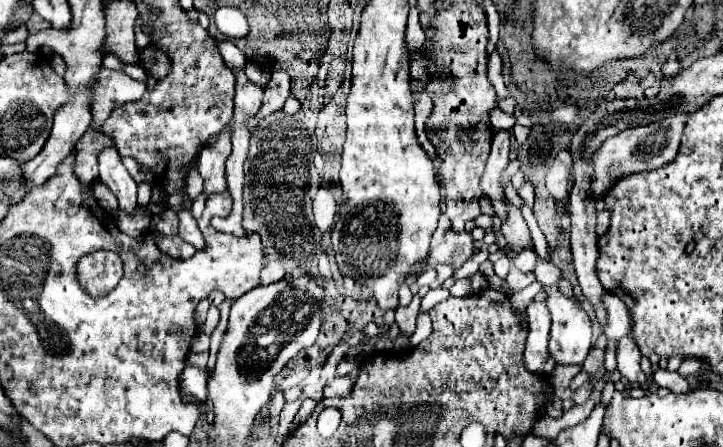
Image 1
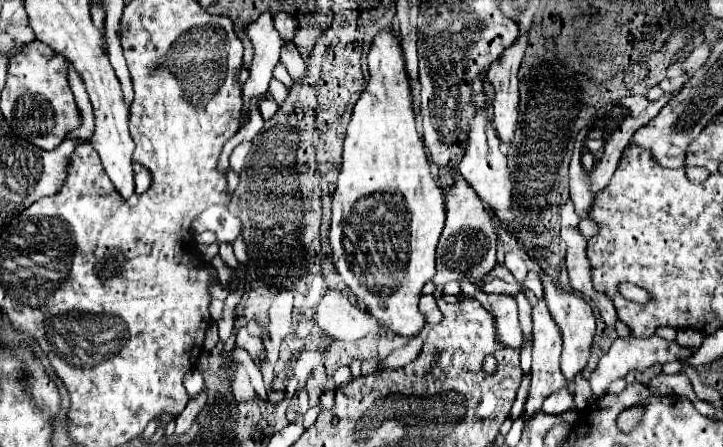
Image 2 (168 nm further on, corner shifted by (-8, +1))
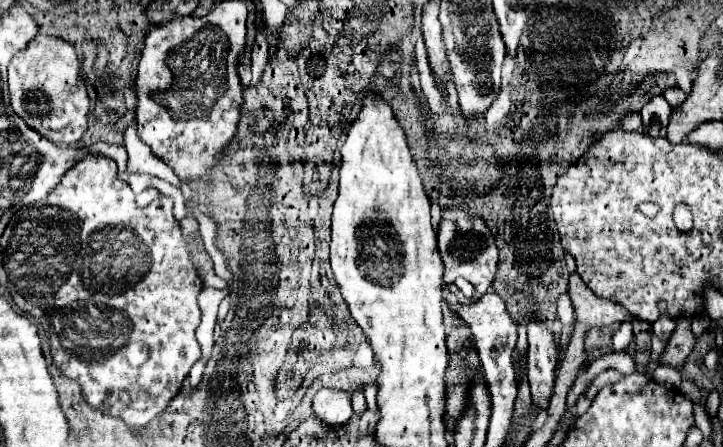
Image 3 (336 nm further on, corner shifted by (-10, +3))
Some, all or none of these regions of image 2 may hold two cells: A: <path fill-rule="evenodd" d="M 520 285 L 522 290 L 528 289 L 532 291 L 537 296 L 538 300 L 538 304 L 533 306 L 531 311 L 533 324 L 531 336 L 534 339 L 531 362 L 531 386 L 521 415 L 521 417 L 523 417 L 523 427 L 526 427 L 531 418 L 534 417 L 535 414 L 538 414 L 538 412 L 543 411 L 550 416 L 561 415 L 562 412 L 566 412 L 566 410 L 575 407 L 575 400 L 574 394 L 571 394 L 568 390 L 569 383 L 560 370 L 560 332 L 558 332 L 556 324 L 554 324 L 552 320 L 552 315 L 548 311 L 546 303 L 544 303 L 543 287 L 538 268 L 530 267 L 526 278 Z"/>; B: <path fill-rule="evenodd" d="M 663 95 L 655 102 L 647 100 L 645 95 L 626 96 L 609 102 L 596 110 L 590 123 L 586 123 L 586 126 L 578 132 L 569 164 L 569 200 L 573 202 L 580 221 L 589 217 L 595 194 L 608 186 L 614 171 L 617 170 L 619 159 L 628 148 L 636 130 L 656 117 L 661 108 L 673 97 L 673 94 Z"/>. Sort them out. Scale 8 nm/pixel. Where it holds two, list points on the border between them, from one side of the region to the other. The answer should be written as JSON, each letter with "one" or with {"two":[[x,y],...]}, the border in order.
{"A":{"two":[[567,386],[552,393],[542,403],[541,410]]},"B":"one"}

